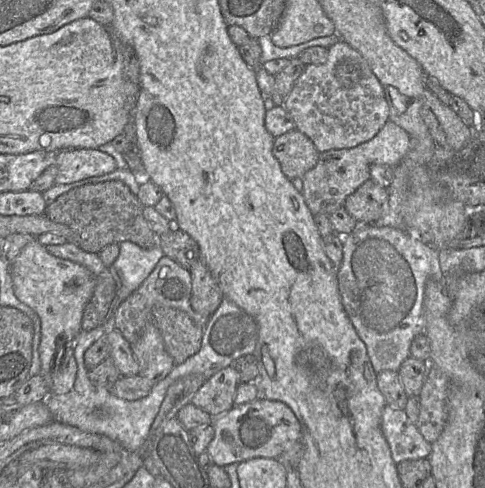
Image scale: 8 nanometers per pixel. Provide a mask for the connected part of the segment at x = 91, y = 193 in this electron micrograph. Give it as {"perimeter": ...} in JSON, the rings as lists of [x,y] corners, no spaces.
{"perimeter":[[[112,180],[83,185],[61,194],[44,214],[52,221],[68,226],[78,235],[78,246],[89,253],[99,253],[105,246],[130,241],[143,249],[152,248],[157,235],[143,216],[144,206],[129,187]]]}

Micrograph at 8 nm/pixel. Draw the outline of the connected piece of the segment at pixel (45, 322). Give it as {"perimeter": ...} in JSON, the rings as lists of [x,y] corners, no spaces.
{"perimeter":[[[36,238],[21,249],[9,266],[15,296],[40,318],[39,374],[49,381],[57,346],[74,341],[81,331],[83,312],[94,293],[96,278],[82,265],[51,255]]]}

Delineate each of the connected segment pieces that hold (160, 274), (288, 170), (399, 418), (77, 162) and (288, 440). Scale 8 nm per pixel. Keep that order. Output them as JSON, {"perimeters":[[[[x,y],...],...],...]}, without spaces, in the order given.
{"perimeters":[[[[164,255],[143,283],[119,305],[114,314],[114,328],[130,344],[135,342],[146,323],[152,321],[152,309],[155,306],[167,306],[181,310],[188,314],[195,324],[205,328],[210,316],[199,314],[192,309],[190,305],[191,291],[190,271]]],[[[296,129],[276,137],[272,153],[288,179],[301,179],[316,165],[320,155],[312,141]]],[[[386,405],[381,416],[381,431],[396,464],[404,460],[429,458],[432,444],[427,442],[404,410]]],[[[98,148],[60,150],[55,165],[58,168],[55,184],[70,184],[117,169],[115,159]]],[[[262,396],[256,400],[234,406],[214,418],[214,438],[206,452],[215,465],[224,467],[252,458],[275,458],[294,444],[301,442],[302,429],[292,410],[283,402]]]]}

